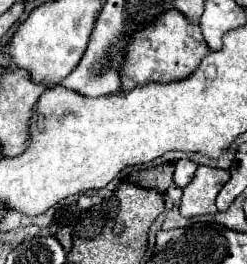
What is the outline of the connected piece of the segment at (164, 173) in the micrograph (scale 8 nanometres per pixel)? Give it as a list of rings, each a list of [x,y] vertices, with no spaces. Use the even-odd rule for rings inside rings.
[[[164,163],[164,165],[156,165],[152,169],[142,169],[132,179],[134,179],[134,183],[138,183],[142,187],[156,189],[158,193],[166,193],[166,189],[172,185],[172,175],[174,175],[174,165]]]

